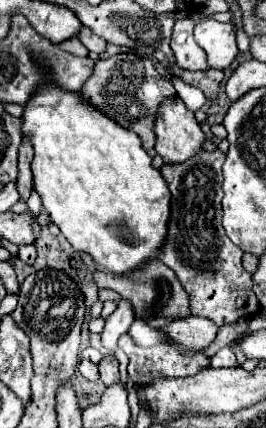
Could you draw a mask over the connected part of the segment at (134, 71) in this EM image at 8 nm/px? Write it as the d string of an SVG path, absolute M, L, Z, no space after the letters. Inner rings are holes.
M123 52L111 58L99 60L95 64L93 74L79 90L79 94L87 104L107 114L113 122L135 132L143 142L143 148L149 150L155 146L153 120L157 114L157 106L161 104L161 100L175 96L175 88L171 80L163 76L153 62L149 62L149 58L141 58L133 52Z

